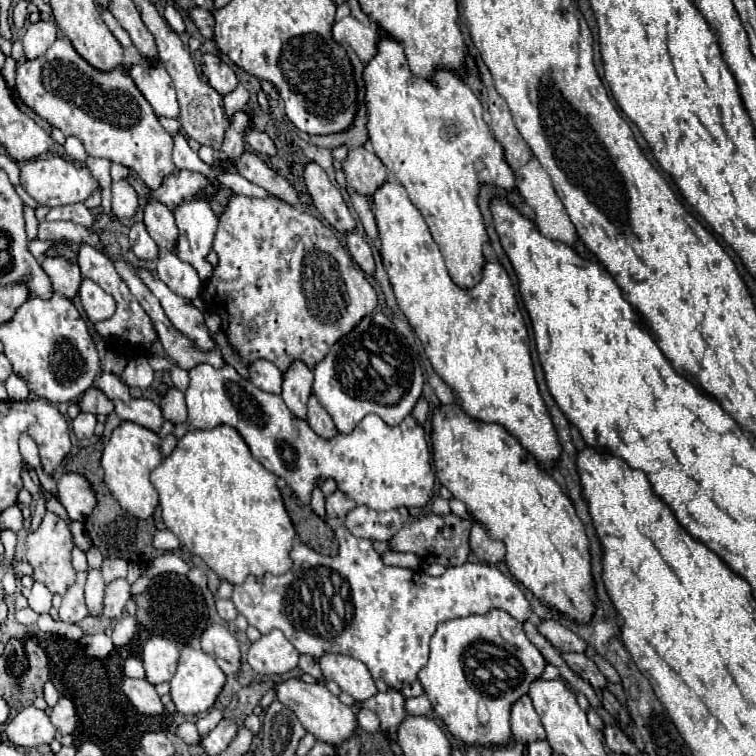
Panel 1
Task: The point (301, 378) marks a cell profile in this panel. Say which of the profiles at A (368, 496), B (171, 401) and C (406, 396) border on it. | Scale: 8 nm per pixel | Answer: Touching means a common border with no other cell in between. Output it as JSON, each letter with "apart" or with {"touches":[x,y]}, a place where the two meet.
{"A":{"touches":[290,410]},"B":"apart","C":{"touches":[312,382]}}

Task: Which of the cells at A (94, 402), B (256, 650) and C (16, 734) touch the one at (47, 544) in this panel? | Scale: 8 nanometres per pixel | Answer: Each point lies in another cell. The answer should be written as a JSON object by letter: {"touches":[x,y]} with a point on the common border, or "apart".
{"A":"apart","B":"apart","C":"apart"}

